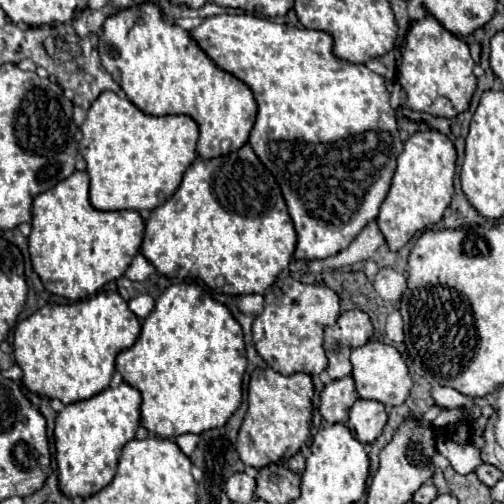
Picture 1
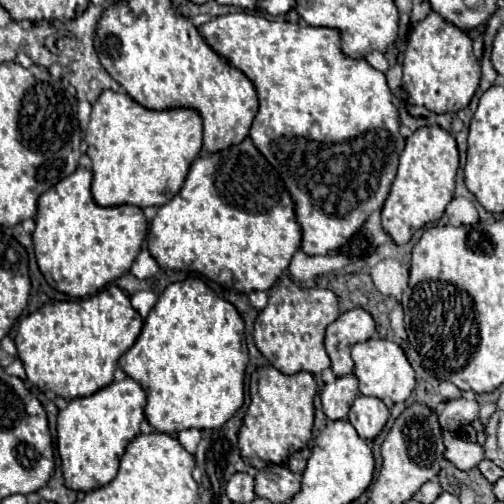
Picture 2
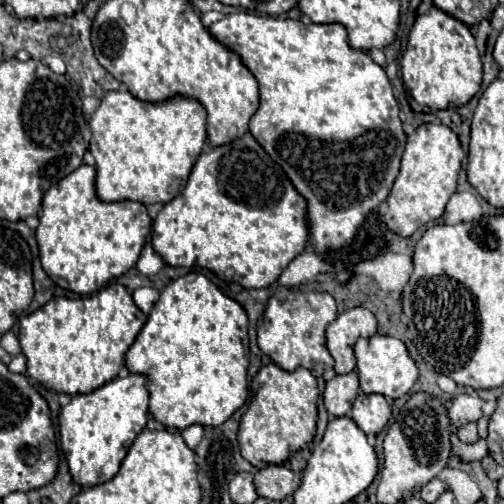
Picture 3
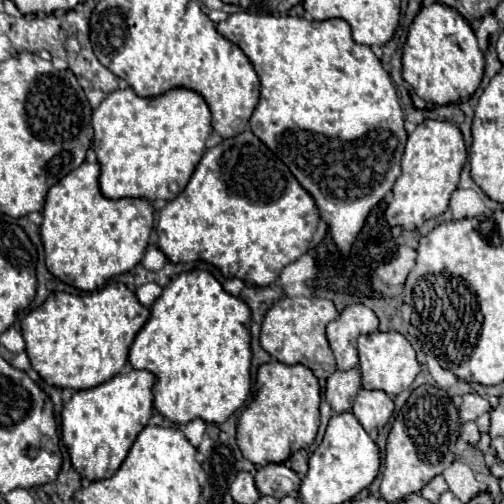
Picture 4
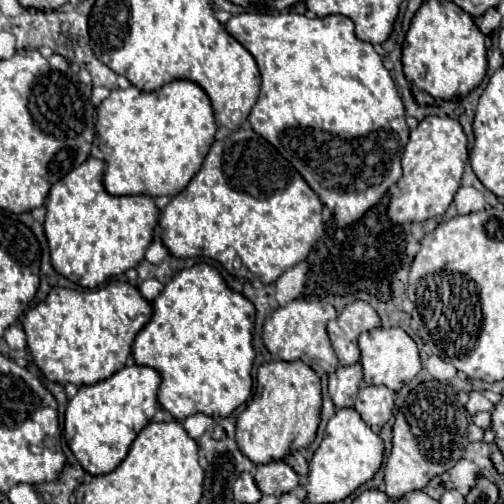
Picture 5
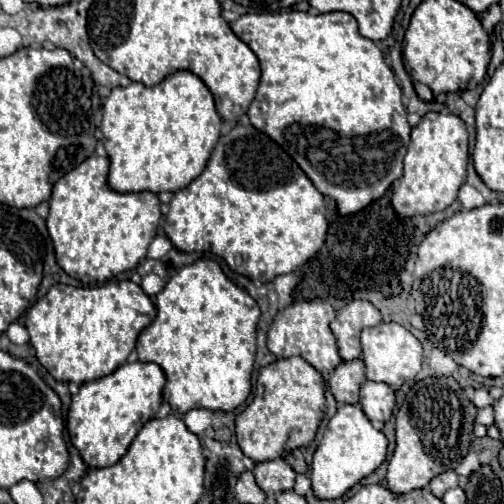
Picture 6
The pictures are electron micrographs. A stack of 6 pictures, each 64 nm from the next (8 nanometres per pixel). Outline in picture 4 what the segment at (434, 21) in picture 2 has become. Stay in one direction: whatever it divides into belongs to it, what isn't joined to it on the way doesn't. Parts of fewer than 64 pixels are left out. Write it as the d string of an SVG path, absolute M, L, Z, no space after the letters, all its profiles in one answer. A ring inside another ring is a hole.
M434 2L424 6L414 18L402 50L402 66L404 80L422 100L434 104L466 102L480 86L484 74L484 54L468 20L464 20L464 16L460 16L454 8Z

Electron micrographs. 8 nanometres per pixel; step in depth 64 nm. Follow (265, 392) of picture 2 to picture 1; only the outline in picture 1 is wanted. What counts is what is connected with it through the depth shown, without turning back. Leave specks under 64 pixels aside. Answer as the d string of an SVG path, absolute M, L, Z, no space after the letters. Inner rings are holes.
M256 368L248 386L248 412L238 432L238 454L246 466L264 468L268 464L288 462L310 438L312 424L312 378L304 372L282 376L272 368Z

